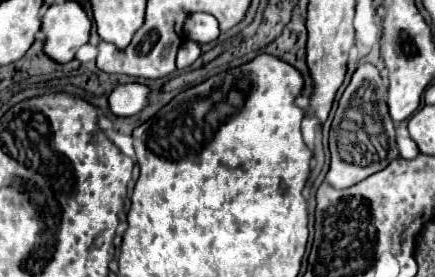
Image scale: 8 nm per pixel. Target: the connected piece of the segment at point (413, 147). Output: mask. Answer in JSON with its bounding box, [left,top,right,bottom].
[397,138,419,158]

